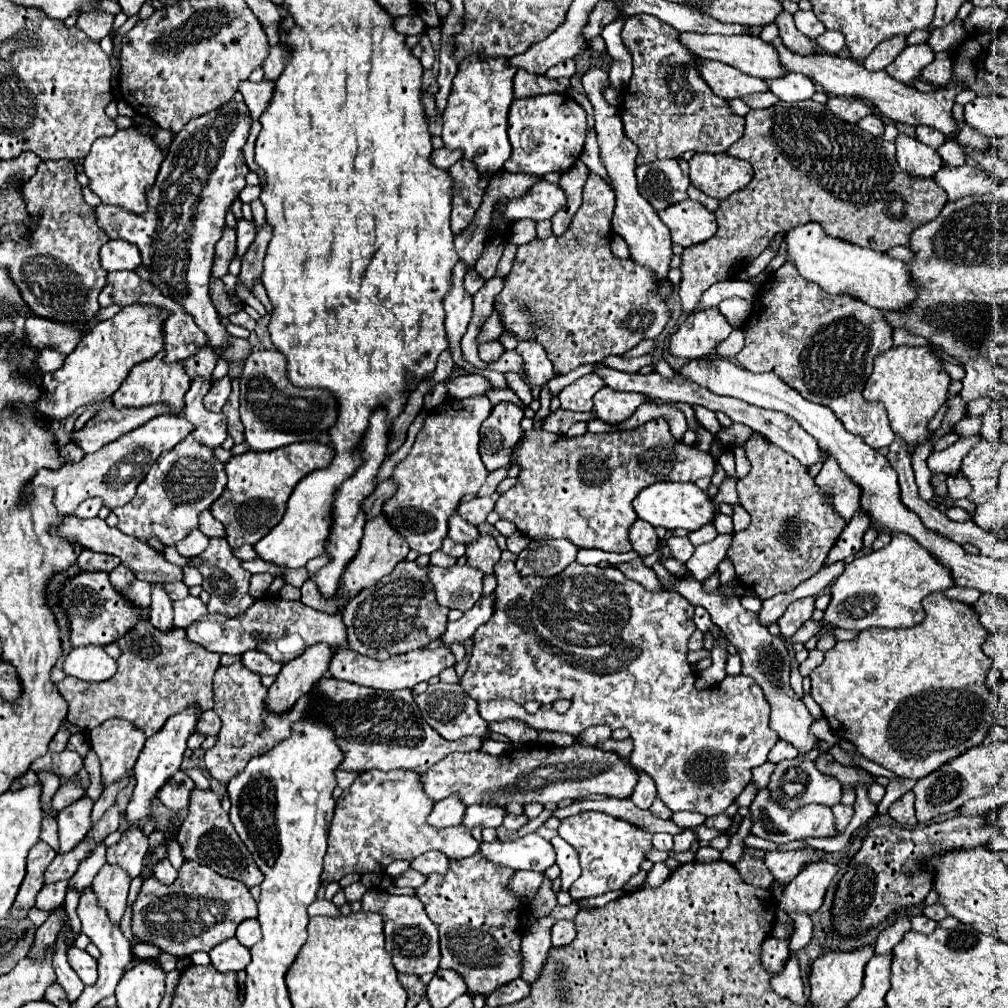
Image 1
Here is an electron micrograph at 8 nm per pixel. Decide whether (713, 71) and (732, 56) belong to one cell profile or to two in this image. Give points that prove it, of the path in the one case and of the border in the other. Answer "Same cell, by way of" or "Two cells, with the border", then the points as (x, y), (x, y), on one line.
Two cells, with the border (702, 59), (719, 61), (720, 63), (727, 64), (727, 66), (737, 68), (737, 70), (749, 76), (767, 81)

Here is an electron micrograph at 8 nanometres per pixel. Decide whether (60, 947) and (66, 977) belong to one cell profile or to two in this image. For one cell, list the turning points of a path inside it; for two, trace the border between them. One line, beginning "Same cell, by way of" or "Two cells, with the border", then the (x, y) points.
Same cell, by way of (60, 962)

